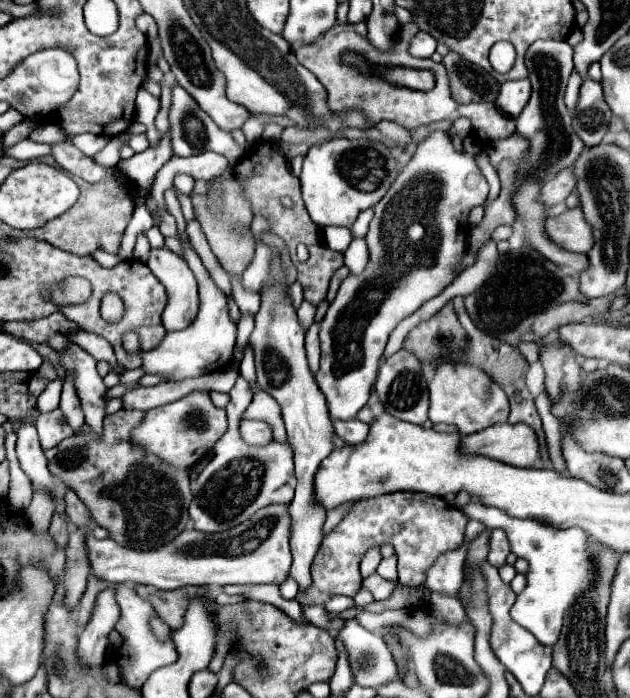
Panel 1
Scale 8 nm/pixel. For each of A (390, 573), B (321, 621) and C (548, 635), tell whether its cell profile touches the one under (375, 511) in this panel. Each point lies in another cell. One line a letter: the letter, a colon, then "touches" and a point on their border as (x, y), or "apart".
A: touches (396, 567)
B: touches (312, 604)
C: touches (464, 513)

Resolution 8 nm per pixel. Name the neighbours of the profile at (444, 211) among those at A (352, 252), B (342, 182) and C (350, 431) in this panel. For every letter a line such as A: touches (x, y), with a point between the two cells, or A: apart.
A: touches (368, 259)
B: touches (389, 187)
C: touches (340, 419)

